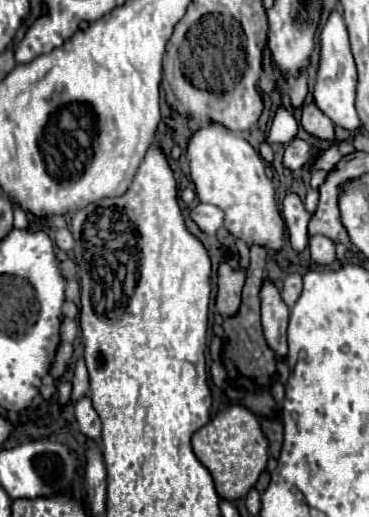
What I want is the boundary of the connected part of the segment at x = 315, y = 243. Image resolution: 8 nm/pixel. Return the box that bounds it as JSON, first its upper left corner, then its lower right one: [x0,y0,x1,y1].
[310,235,336,265]

